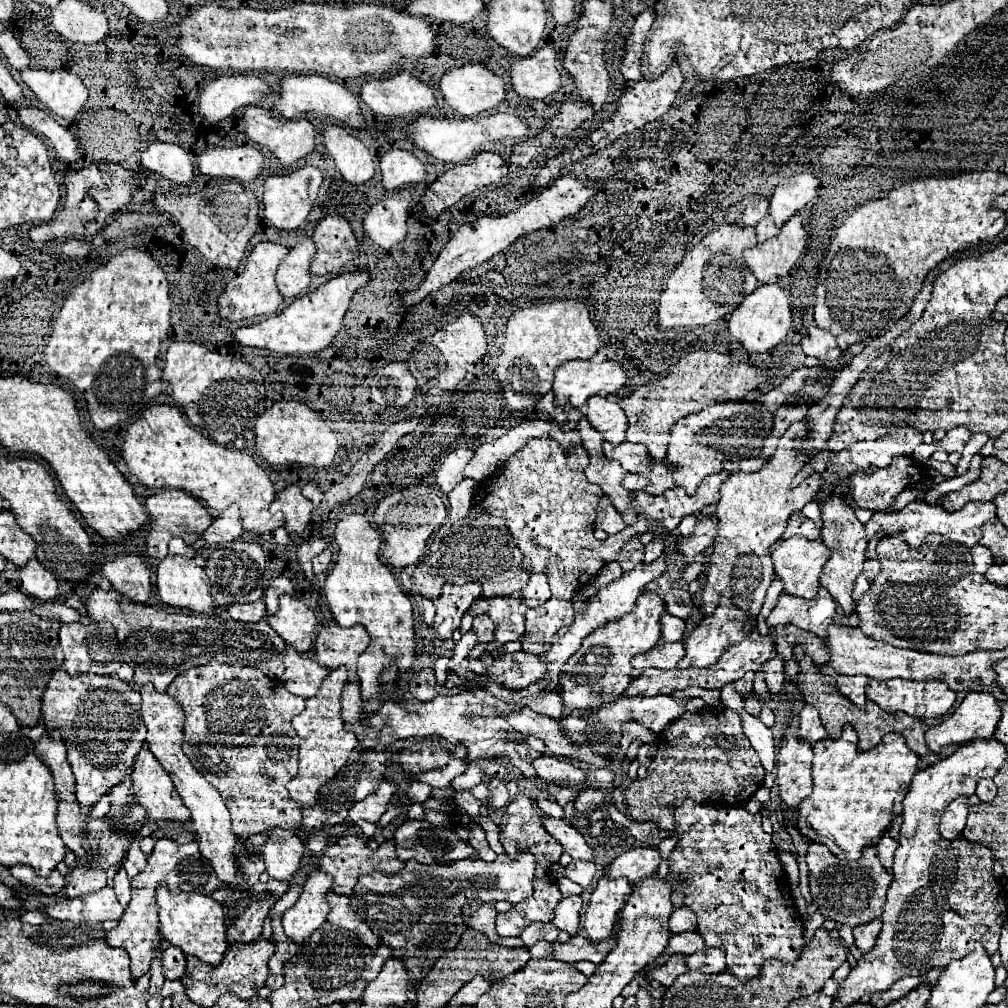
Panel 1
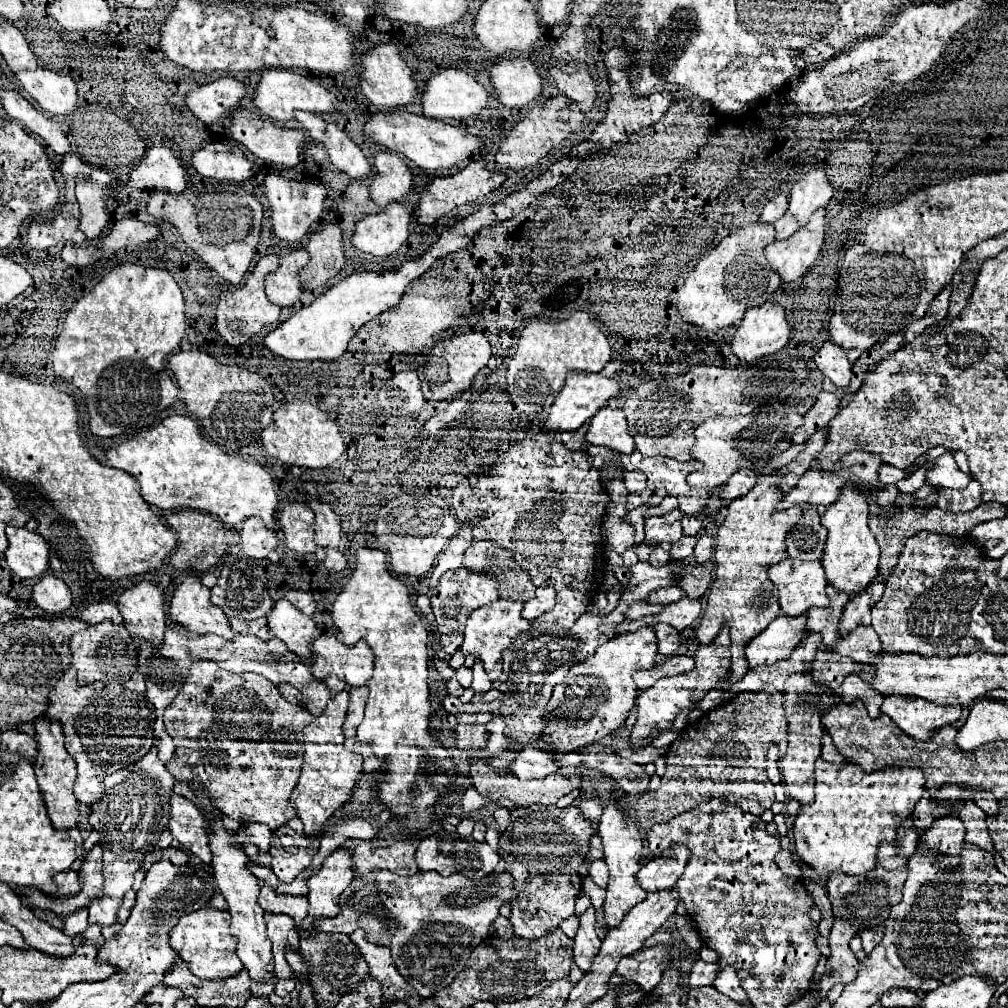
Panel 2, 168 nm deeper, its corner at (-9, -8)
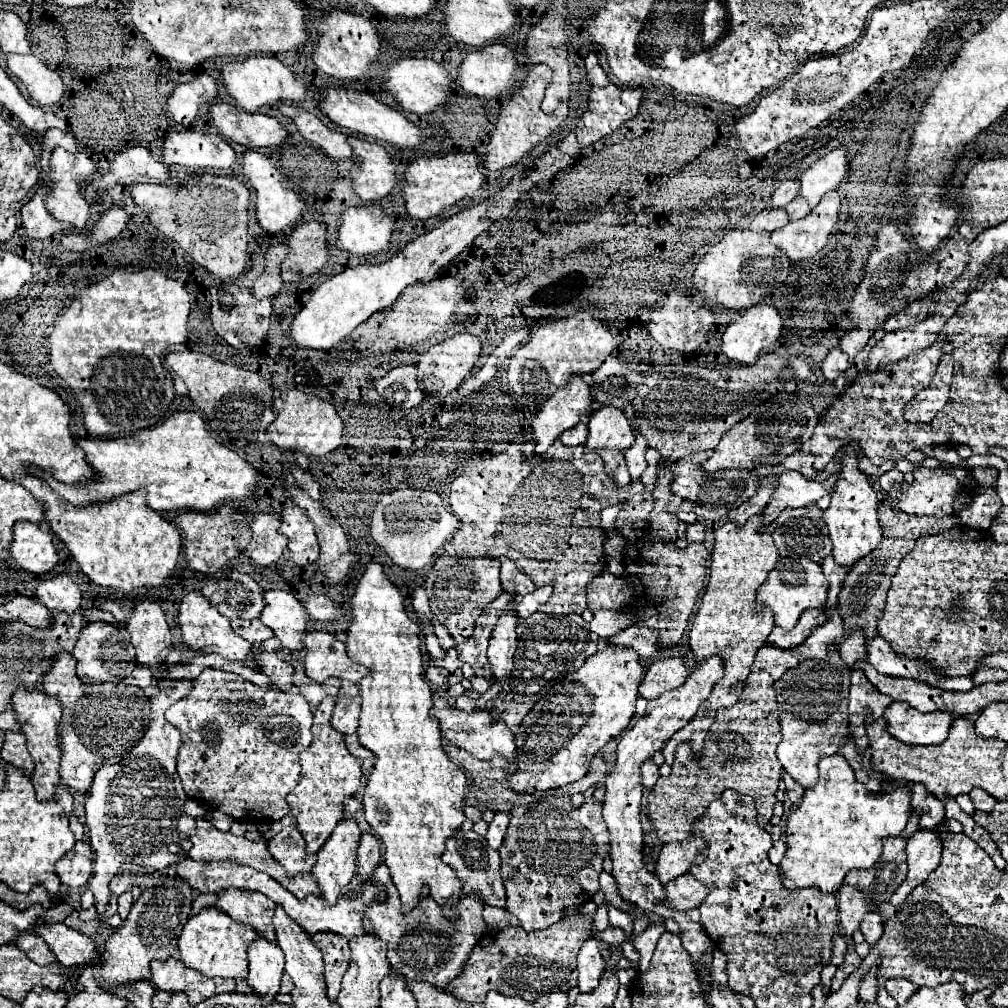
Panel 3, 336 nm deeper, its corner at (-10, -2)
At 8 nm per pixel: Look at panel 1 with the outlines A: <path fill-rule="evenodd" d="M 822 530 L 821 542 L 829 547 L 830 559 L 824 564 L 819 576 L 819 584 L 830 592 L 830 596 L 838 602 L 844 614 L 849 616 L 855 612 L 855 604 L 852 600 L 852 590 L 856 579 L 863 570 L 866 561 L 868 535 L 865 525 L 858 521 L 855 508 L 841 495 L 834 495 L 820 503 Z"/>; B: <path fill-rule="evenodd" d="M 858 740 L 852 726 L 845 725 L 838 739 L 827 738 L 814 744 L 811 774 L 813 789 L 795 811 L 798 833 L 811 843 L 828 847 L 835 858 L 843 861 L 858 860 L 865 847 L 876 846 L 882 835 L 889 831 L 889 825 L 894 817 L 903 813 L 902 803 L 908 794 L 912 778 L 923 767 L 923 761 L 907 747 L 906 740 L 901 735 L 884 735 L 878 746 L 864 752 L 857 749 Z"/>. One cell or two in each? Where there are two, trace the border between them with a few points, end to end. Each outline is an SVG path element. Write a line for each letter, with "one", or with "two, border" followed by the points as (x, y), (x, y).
A: one
B: one

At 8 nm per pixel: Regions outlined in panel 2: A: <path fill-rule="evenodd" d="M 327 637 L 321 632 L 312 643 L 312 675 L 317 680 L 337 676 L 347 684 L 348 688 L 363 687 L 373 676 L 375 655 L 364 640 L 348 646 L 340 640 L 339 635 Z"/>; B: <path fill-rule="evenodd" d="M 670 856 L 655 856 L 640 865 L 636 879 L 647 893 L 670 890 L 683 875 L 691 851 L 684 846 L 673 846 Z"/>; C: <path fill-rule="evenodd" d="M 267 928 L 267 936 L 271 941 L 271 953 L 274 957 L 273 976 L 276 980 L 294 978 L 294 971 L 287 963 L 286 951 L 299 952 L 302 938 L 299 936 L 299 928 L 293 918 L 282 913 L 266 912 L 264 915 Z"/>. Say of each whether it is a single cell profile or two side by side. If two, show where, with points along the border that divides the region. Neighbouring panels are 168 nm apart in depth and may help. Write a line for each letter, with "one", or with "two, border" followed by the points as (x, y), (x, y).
A: one
B: one
C: one

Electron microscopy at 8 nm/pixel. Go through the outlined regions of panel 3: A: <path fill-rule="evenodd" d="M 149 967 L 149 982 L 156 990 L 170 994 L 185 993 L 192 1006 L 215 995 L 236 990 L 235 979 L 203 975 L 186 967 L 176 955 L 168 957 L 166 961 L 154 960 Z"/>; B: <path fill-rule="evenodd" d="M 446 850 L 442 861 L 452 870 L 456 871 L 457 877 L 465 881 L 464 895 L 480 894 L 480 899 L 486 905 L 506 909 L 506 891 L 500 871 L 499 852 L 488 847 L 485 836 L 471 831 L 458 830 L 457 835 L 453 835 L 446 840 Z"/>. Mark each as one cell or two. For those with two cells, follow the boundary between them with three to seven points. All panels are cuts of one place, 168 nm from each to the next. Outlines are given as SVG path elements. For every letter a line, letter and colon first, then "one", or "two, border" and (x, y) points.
A: one
B: one

